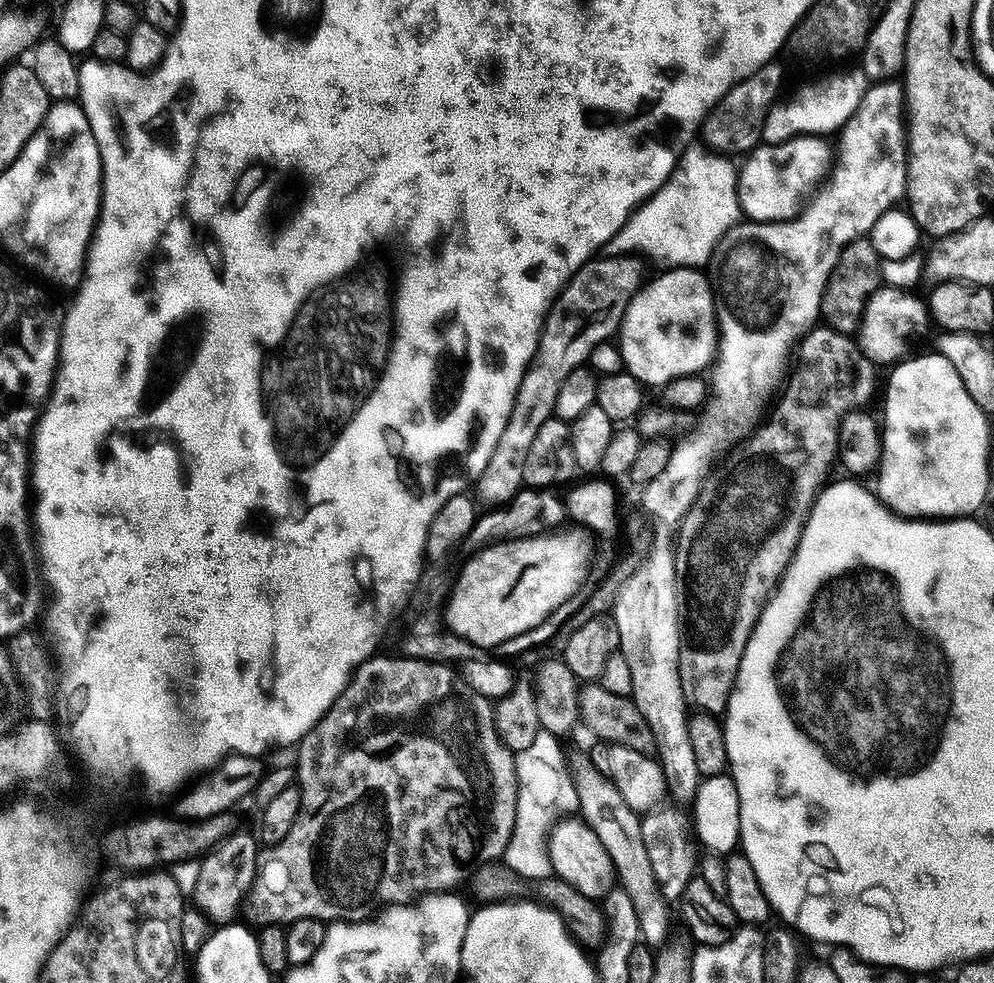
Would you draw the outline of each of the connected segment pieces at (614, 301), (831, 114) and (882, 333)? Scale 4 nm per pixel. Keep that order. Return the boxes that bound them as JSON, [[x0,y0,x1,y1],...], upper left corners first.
[[474,254,645,505],[760,66,869,144],[858,286,934,366]]

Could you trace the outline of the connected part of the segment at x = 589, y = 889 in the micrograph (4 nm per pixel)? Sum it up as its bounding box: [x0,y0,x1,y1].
[548,818,618,902]

